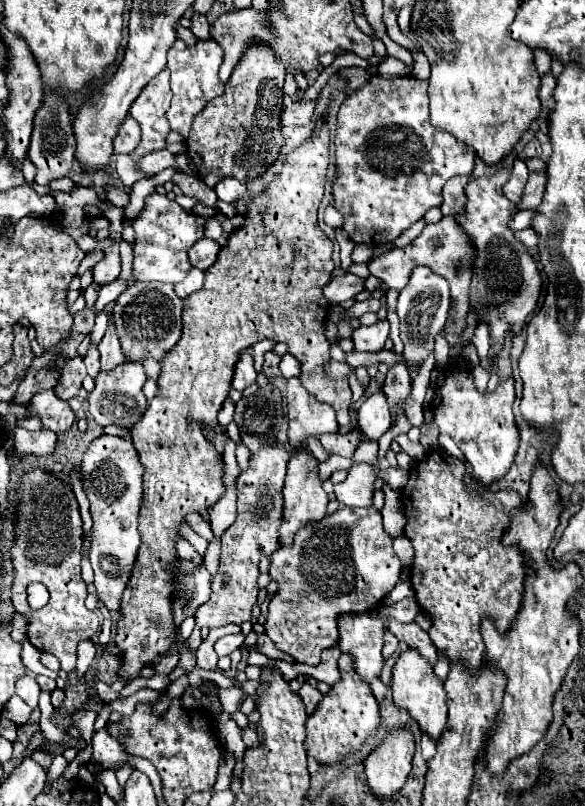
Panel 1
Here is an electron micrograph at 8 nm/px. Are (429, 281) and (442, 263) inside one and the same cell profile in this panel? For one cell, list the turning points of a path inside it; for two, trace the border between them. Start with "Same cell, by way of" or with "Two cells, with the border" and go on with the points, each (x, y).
Two cells, with the border (400, 291), (408, 285), (410, 274), (418, 266), (431, 268), (431, 271), (443, 276), (449, 284), (451, 308), (447, 315), (445, 328), (442, 331)

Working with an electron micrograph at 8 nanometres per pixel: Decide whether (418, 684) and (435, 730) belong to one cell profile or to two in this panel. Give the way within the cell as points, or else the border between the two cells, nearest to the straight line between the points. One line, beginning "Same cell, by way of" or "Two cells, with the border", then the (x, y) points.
Same cell, by way of (427, 706)

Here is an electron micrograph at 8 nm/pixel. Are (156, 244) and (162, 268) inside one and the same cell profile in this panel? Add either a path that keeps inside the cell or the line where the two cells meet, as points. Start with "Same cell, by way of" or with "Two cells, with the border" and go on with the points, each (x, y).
Same cell, by way of (163, 256)

